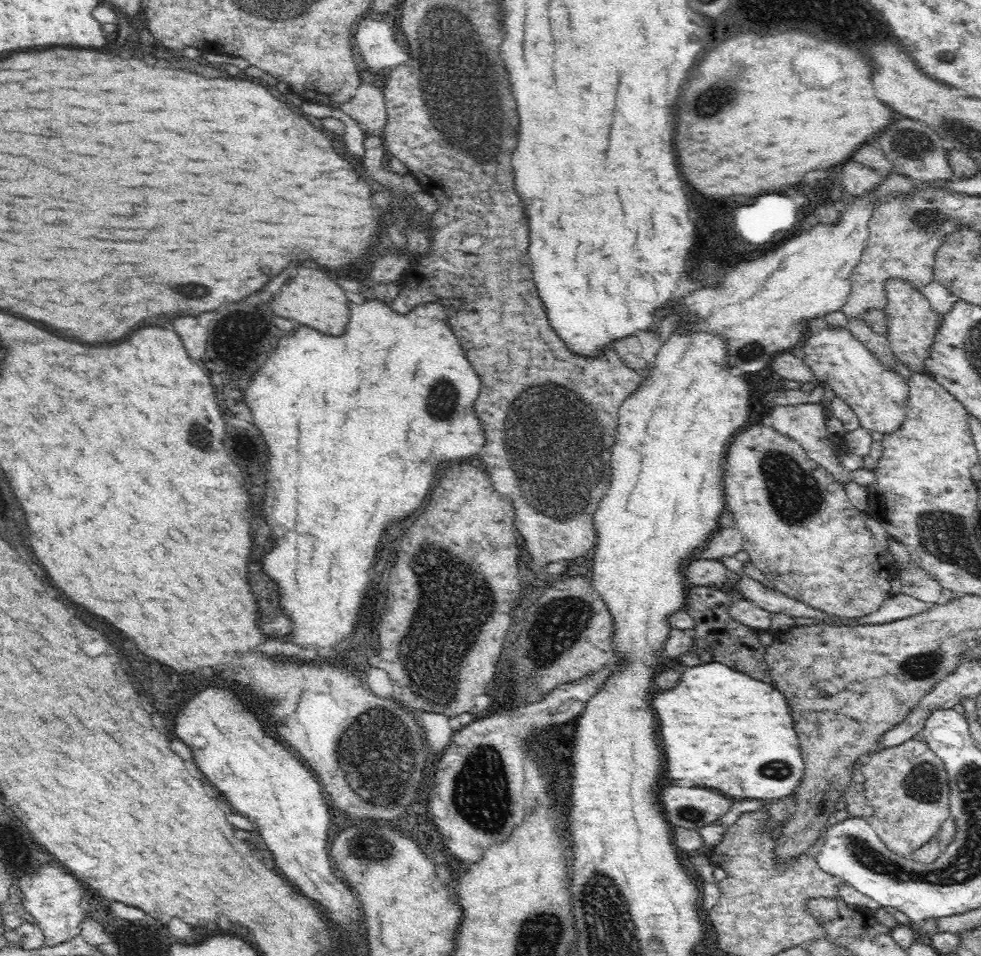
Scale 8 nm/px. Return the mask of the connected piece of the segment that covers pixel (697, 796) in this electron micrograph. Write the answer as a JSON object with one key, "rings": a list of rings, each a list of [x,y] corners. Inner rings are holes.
{"rings":[[[666,786],[660,790],[660,806],[670,825],[690,830],[715,824],[730,810],[730,800],[702,788]]]}

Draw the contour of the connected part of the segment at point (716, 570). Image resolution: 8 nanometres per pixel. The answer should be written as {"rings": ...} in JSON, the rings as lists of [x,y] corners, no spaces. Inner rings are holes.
{"rings":[[[695,559],[688,563],[684,578],[688,579],[690,586],[714,587],[722,585],[729,575],[730,571],[718,559]]]}

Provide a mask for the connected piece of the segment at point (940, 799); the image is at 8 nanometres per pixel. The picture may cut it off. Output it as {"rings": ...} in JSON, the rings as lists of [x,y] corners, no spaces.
{"rings":[[[918,739],[898,747],[870,754],[860,766],[865,776],[865,795],[873,813],[866,817],[885,846],[898,858],[911,858],[912,852],[937,836],[949,817],[948,773],[944,764],[924,741]]]}

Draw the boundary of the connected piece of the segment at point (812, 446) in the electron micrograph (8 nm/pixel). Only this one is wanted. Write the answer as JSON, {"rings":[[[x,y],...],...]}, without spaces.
{"rings":[[[820,403],[778,406],[772,411],[773,426],[771,428],[773,428],[775,432],[783,436],[788,436],[788,438],[800,444],[801,448],[804,448],[805,452],[808,453],[808,458],[810,458],[810,460],[820,462],[820,466],[830,468],[832,472],[840,474],[840,478],[846,478],[846,476],[848,476],[848,474],[844,472],[844,468],[840,468],[840,464],[834,466],[836,454],[834,454],[832,434],[826,429],[827,419],[824,417],[824,408]]]}

